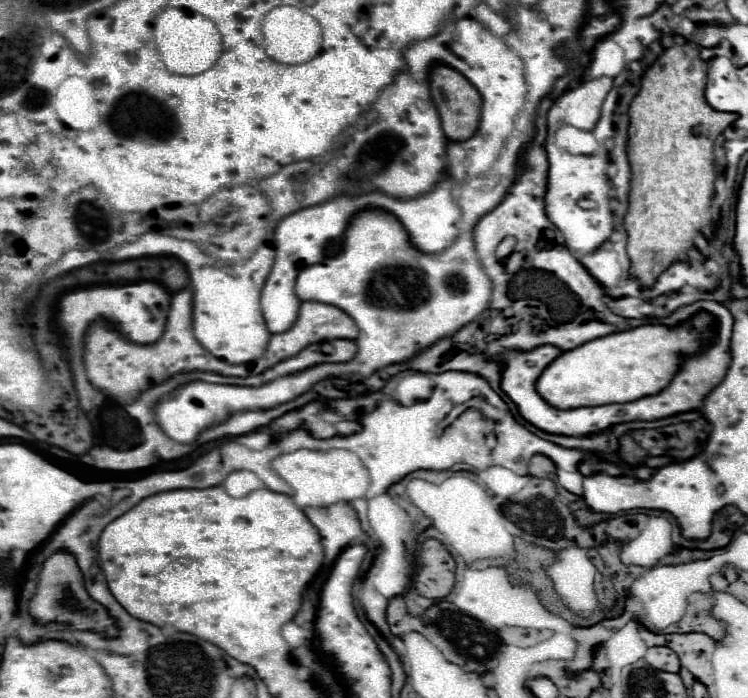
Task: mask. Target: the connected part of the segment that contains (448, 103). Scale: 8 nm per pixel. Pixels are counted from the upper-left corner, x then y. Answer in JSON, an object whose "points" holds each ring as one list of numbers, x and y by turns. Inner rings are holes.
{"points":[[435,64,429,70,429,88,431,88,431,98,439,110,445,136,449,140,469,138,469,134,477,130,479,112,481,112,481,94,477,92,477,88,461,72,457,72,447,64]]}

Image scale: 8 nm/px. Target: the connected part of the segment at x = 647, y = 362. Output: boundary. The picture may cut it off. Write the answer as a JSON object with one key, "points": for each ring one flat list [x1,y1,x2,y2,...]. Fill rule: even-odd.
{"points":[[707,310,697,312,677,326,645,324,627,332,609,334,563,352,537,380,537,392,555,408,601,406,613,402,633,402,661,392,681,370,683,360,693,358,717,336,717,318]]}

